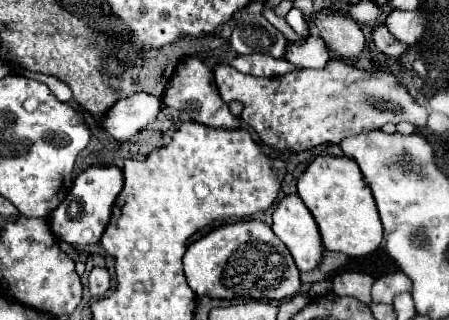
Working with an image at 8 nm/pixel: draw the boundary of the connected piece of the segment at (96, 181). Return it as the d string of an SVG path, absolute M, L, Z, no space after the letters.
M115 164L89 166L75 178L65 200L57 206L57 210L53 210L53 214L49 218L51 230L57 234L57 238L61 238L73 246L87 246L87 244L99 242L101 234L109 222L111 206L113 206L115 198L119 196L121 188L123 188L121 168L117 168Z

